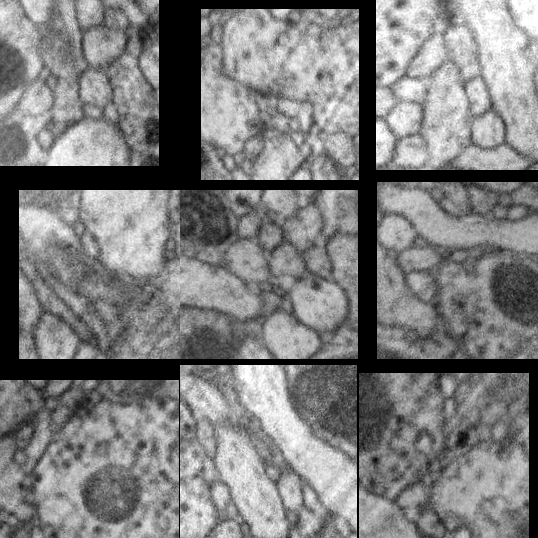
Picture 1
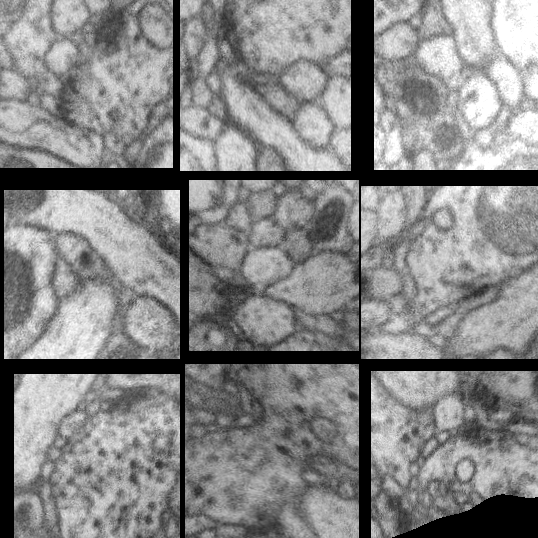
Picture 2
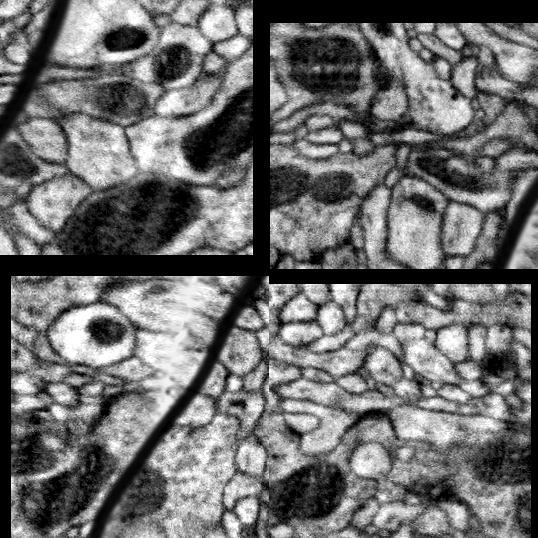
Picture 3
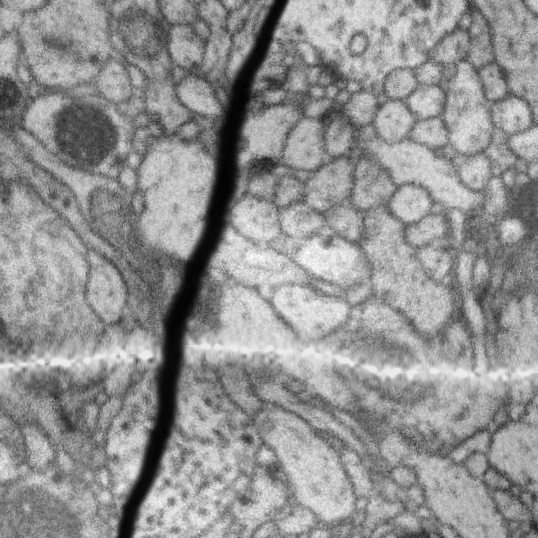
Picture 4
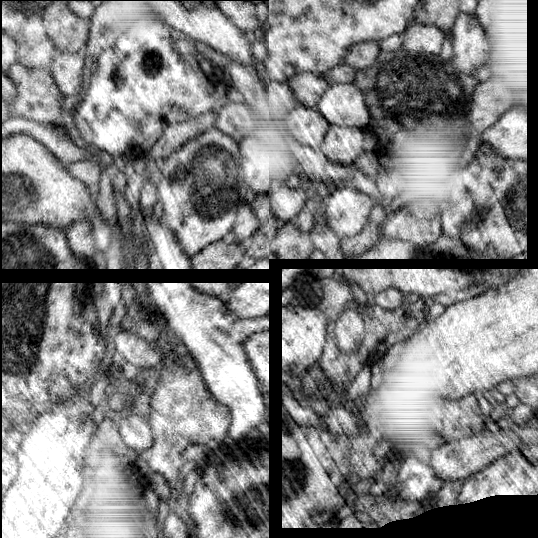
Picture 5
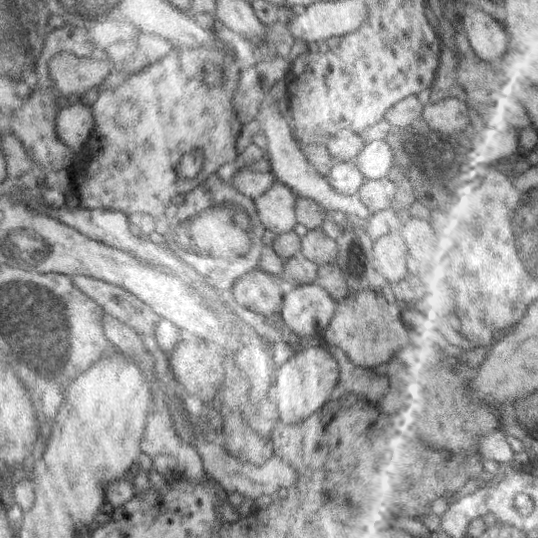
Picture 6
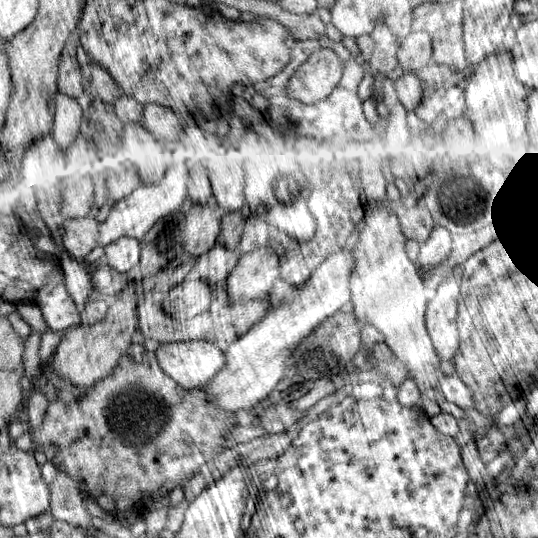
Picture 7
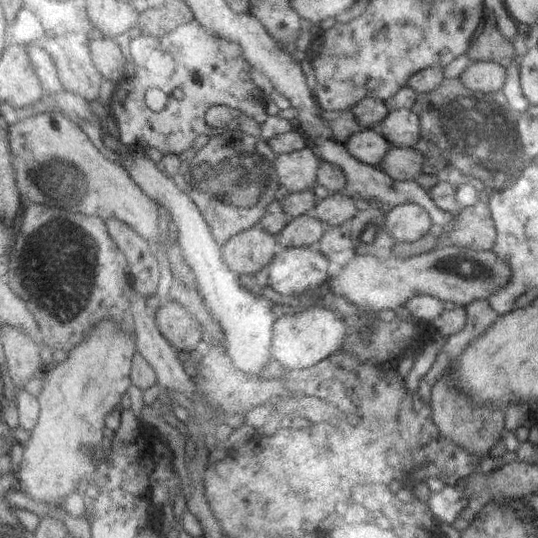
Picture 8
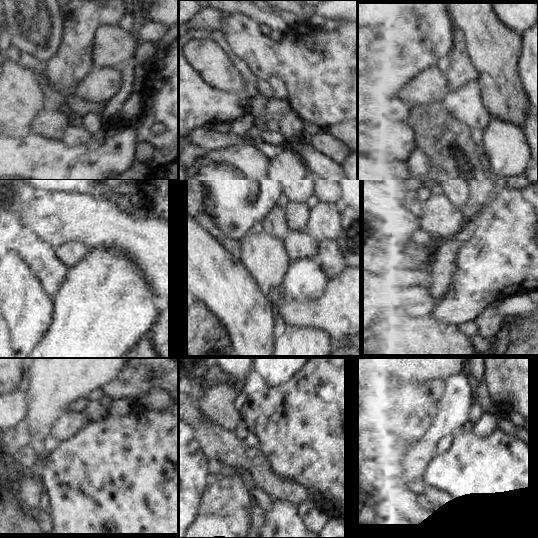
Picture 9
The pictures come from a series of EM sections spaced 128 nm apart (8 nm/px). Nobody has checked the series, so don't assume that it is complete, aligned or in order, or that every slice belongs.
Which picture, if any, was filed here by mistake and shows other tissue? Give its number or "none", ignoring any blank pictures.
3

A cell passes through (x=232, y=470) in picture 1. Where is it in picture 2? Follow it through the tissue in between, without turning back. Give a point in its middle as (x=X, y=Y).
(x=344, y=525)

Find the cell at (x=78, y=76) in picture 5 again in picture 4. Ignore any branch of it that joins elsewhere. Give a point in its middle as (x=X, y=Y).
(x=186, y=47)

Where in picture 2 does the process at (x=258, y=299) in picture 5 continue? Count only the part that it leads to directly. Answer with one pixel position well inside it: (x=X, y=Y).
(x=265, y=266)

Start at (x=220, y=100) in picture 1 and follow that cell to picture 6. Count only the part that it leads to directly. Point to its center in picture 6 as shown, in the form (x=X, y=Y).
(x=162, y=108)

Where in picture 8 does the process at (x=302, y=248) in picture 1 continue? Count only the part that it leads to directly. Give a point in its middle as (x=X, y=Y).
(x=335, y=210)

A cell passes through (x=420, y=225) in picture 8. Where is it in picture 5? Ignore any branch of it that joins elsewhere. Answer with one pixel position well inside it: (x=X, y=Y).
(x=348, y=211)

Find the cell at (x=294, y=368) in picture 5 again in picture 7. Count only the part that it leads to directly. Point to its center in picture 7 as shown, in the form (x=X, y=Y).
(x=188, y=365)

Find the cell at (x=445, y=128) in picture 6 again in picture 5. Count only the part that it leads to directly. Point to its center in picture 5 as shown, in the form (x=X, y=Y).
(x=422, y=39)

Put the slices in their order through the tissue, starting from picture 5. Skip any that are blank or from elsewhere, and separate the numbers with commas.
5, 8, 6, 2, 9, 7, 4, 1

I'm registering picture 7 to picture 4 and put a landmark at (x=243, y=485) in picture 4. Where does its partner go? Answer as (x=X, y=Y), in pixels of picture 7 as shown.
(x=284, y=528)

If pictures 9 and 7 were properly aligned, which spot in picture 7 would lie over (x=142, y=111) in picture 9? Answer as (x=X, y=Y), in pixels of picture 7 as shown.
(x=387, y=124)

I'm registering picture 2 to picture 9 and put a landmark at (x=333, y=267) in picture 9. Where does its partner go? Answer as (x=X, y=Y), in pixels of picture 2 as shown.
(x=306, y=252)

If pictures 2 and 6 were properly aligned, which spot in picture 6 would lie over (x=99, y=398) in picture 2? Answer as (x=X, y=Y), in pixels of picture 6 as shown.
(x=146, y=455)

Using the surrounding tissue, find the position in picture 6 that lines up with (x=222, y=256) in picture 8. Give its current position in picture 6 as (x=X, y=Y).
(x=229, y=301)

